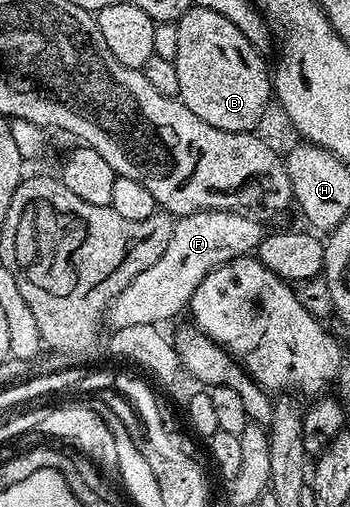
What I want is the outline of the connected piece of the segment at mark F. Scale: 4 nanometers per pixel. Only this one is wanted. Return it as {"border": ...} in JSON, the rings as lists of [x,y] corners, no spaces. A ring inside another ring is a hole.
{"border":[[[202,210],[200,214],[188,214],[180,217],[175,223],[173,240],[169,240],[169,248],[165,248],[165,256],[141,272],[141,276],[133,279],[122,292],[111,301],[105,311],[105,322],[111,325],[112,331],[121,328],[132,327],[133,325],[159,326],[170,318],[175,318],[179,313],[186,311],[191,305],[193,292],[197,292],[197,284],[205,280],[209,272],[217,267],[223,266],[226,262],[232,262],[234,258],[241,258],[250,255],[258,247],[265,237],[264,223],[254,216],[248,216],[234,210]]]}

